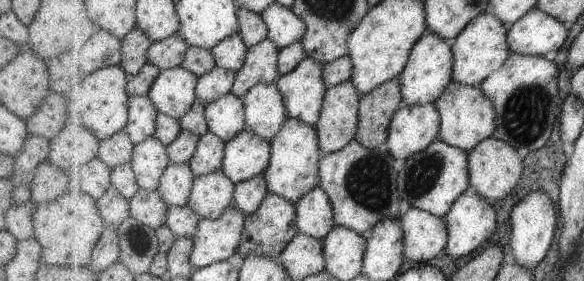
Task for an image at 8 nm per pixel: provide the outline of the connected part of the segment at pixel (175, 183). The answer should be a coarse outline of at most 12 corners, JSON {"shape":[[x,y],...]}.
{"shape":[[190,162],[171,164],[158,189],[169,207],[187,206],[196,175]]}

